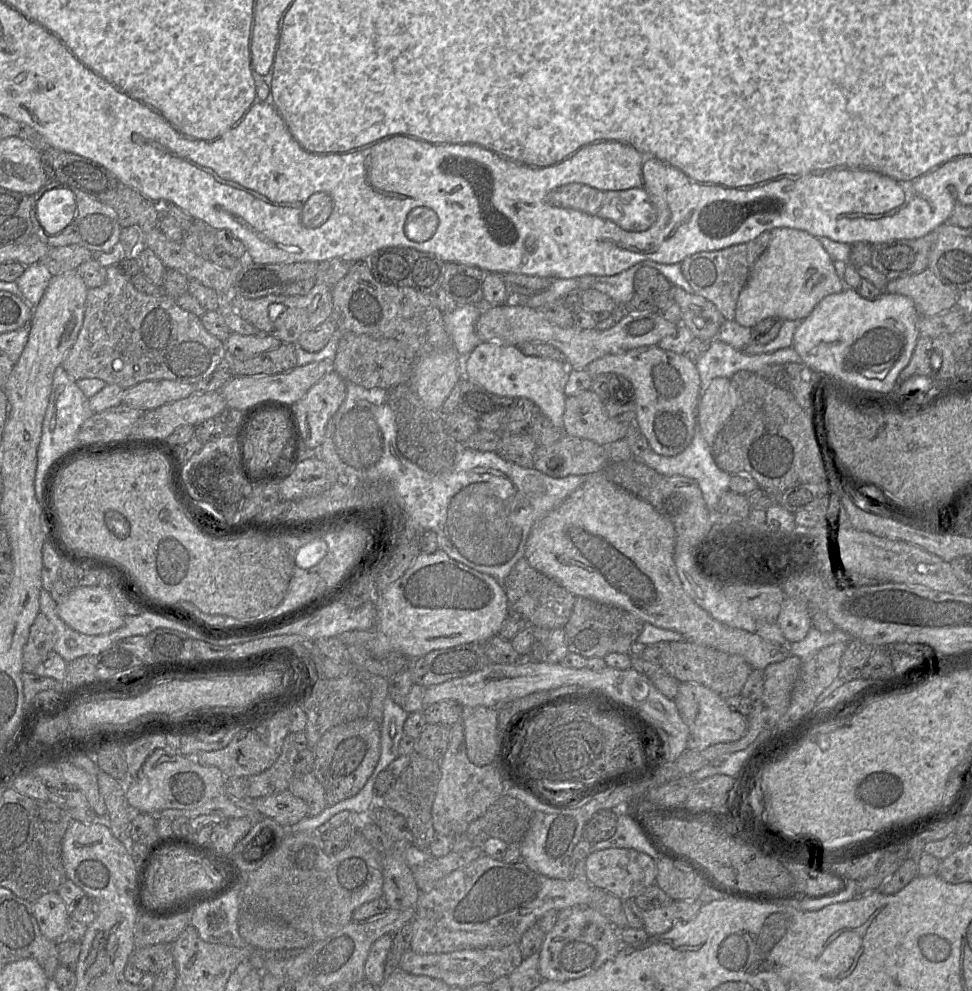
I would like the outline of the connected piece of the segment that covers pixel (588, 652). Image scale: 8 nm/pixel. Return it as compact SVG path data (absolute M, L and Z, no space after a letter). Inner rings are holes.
M578 596L575 598L571 616L563 628L569 652L585 658L604 658L610 653L627 654L630 646L641 633L643 623L621 608Z

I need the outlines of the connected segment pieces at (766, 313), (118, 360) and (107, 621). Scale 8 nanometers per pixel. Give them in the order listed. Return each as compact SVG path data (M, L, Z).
M776 228L770 231L769 244L738 296L733 320L749 328L766 318L802 321L825 296L845 288L833 260L816 237L799 229Z
M117 265L108 266L104 285L87 291L82 327L61 365L75 381L100 379L123 390L153 380L196 384L223 366L227 360L227 353L224 342L208 333L200 318L181 309L175 300L167 295L150 296L139 292Z
M78 586L71 589L67 599L57 604L59 617L72 629L86 635L111 633L123 625L124 616L117 608L107 588L99 586Z

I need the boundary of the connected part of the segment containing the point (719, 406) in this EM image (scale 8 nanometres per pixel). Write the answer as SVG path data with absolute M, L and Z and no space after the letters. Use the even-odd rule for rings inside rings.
M715 377L701 394L697 405L697 427L711 446L736 406L736 391L730 379Z

